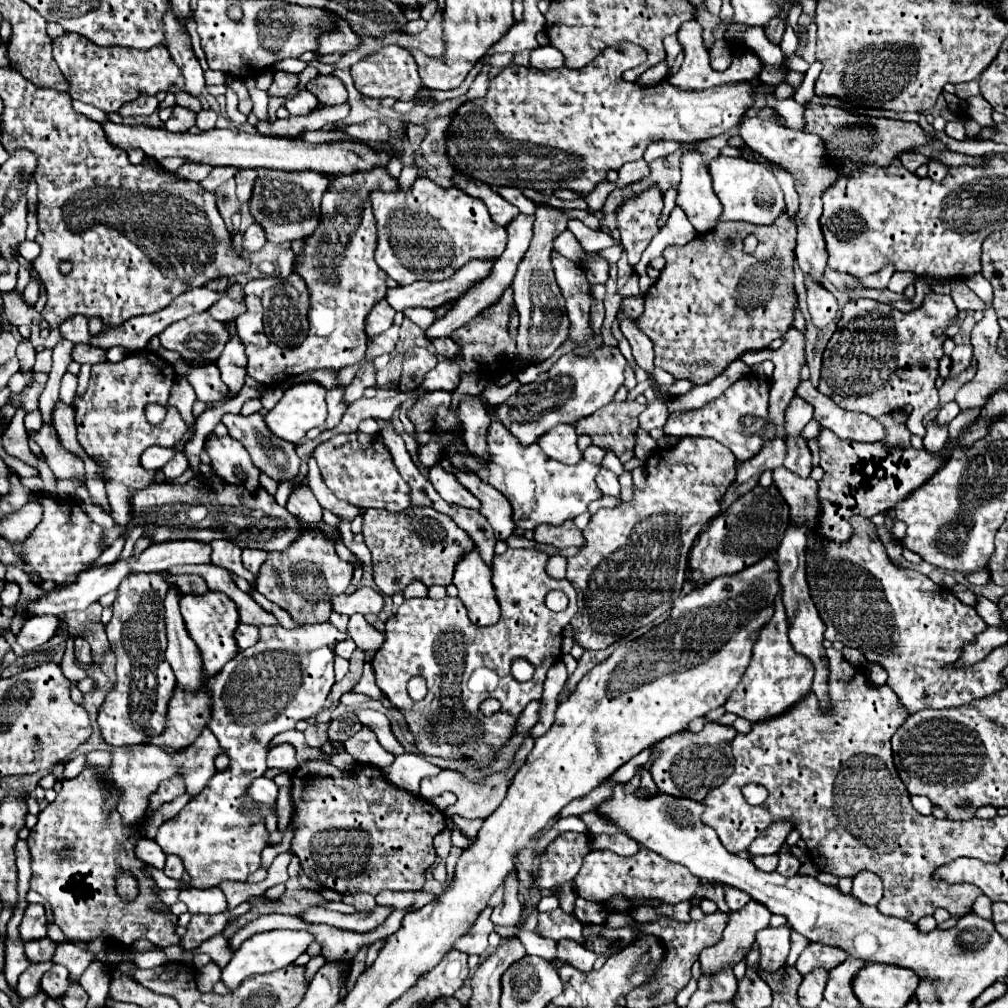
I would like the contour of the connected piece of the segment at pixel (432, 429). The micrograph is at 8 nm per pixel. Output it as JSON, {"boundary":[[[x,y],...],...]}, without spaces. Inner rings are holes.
{"boundary":[[[435,391],[431,395],[425,395],[419,399],[419,403],[411,409],[409,417],[417,427],[417,445],[429,443],[433,435],[439,431],[447,431],[443,445],[449,445],[449,435],[457,429],[457,415],[449,413],[451,395],[445,391]]]}

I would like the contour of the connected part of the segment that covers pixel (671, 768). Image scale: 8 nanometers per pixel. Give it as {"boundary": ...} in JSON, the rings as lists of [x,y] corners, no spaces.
{"boundary":[[[707,723],[703,731],[679,731],[677,735],[661,739],[653,749],[653,763],[651,763],[651,777],[657,783],[659,791],[669,795],[685,795],[689,799],[705,799],[709,789],[721,785],[729,771],[733,771],[733,755],[731,755],[731,741],[737,735],[733,727]]]}

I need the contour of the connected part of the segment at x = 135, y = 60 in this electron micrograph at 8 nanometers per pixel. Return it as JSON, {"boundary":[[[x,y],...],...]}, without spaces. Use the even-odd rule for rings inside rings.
{"boundary":[[[63,33],[53,39],[53,59],[61,73],[69,79],[71,99],[79,99],[105,113],[117,113],[123,103],[141,95],[167,91],[179,79],[179,67],[173,63],[165,45],[151,49],[131,47],[99,47],[77,33]]]}

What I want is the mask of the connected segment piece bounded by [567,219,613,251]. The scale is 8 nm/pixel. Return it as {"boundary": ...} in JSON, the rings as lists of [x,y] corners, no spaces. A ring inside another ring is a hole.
{"boundary":[[[579,219],[569,221],[567,229],[571,229],[571,233],[577,237],[577,241],[581,243],[585,251],[599,251],[599,249],[613,246],[613,239],[607,233],[603,233],[601,229],[589,229]]]}

